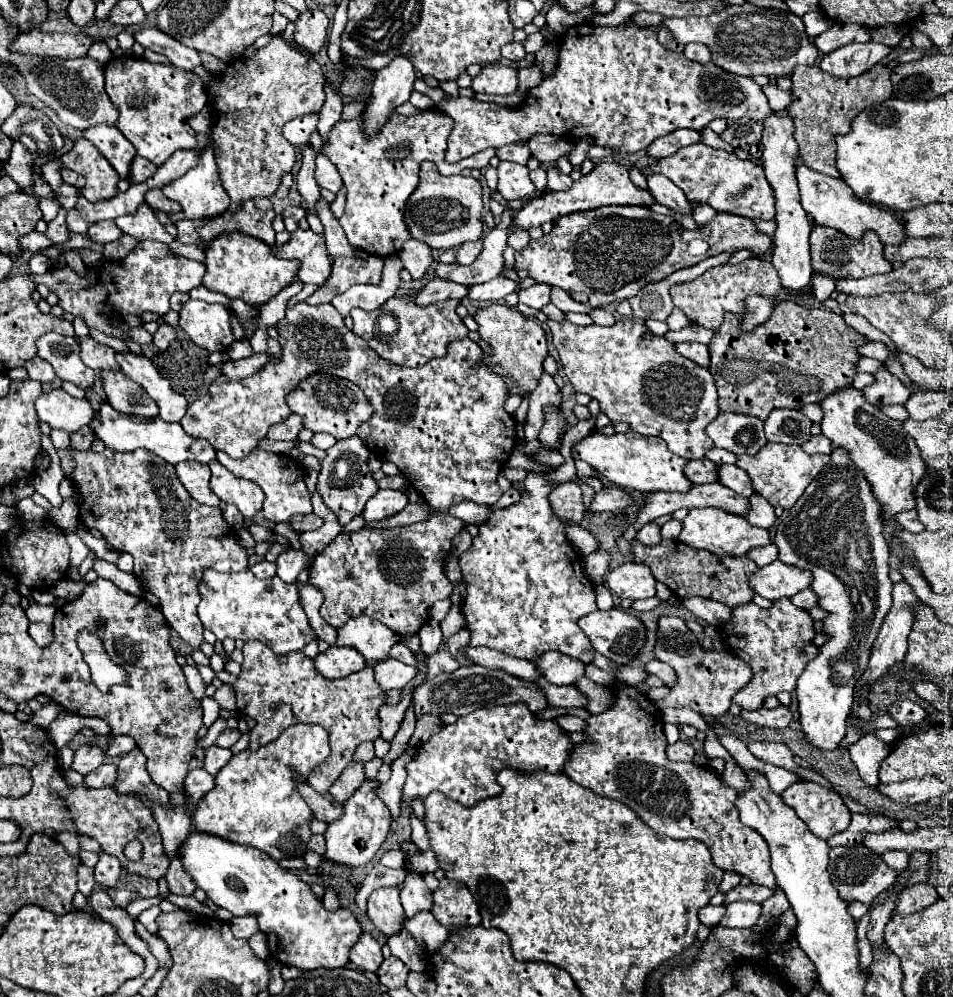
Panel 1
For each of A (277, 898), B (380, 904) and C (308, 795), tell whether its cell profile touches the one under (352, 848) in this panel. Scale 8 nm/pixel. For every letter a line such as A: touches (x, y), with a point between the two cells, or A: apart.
A: apart
B: apart
C: touches (338, 816)

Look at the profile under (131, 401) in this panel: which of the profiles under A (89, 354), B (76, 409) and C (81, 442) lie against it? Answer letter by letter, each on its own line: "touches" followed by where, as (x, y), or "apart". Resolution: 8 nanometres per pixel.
A: touches (108, 370)
B: apart
C: apart

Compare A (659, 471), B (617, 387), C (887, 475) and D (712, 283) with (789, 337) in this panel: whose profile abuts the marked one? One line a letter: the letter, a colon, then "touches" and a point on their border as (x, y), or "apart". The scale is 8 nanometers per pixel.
A: apart
B: touches (716, 388)
C: touches (832, 391)
D: touches (723, 317)

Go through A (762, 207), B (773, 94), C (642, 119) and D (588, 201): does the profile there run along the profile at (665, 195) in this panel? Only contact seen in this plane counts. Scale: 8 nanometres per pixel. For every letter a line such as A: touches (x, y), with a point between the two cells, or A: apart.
A: touches (673, 182)
B: apart
C: apart
D: touches (651, 195)

